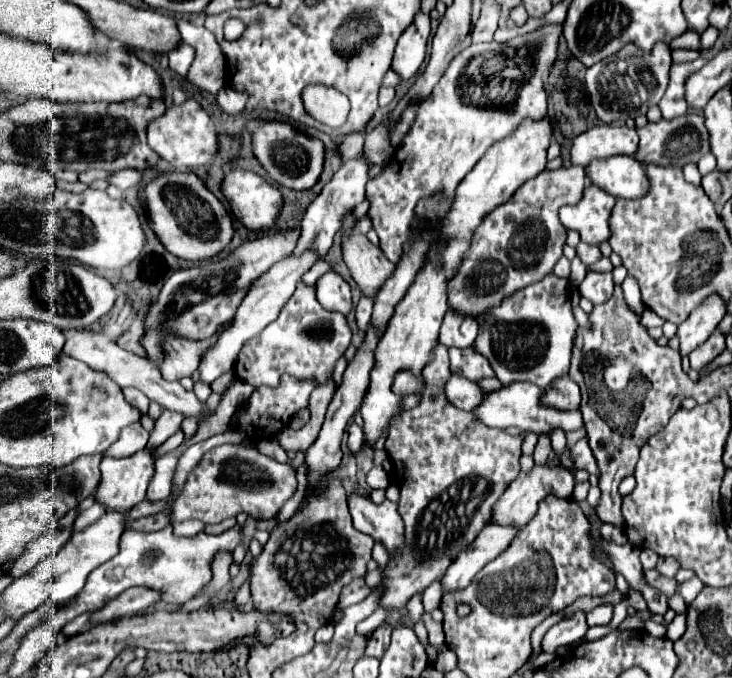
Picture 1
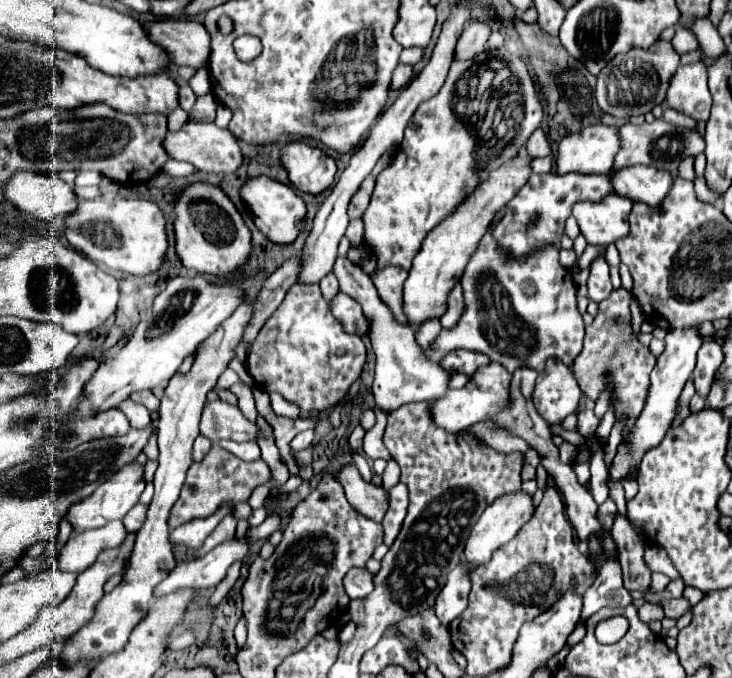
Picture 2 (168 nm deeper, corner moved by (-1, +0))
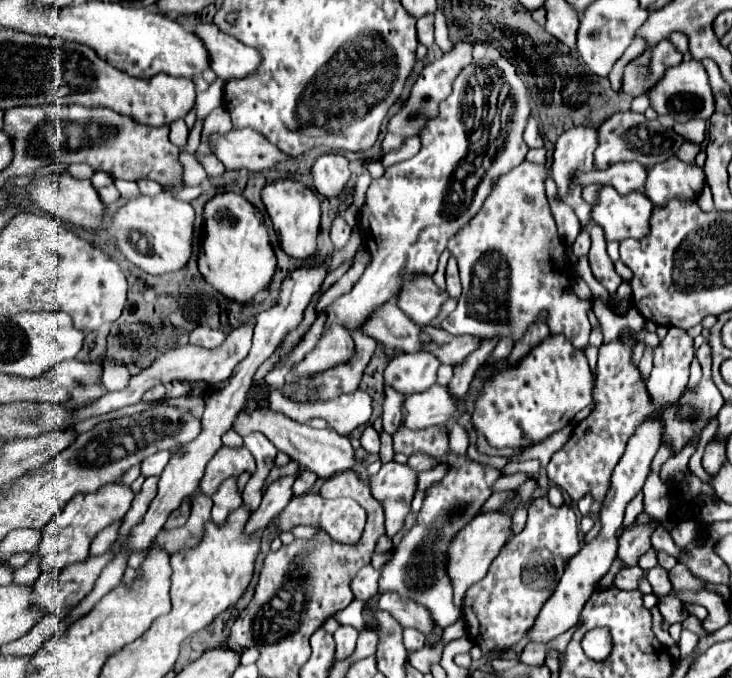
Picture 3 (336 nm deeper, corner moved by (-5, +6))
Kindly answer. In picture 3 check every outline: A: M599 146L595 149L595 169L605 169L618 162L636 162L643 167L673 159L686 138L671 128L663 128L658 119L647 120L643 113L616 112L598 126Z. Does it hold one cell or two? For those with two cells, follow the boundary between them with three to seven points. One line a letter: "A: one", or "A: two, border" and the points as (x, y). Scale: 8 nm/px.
A: one

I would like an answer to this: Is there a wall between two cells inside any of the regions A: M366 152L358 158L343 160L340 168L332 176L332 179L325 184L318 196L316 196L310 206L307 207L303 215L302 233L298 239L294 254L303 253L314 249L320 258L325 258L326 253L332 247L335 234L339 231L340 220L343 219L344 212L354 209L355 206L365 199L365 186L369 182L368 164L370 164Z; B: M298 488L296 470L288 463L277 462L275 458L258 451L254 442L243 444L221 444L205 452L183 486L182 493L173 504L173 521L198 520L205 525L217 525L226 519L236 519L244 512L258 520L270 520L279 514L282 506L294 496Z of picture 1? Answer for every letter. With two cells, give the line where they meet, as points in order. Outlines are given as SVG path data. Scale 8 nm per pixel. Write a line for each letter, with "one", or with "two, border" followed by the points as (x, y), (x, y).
A: one
B: one

